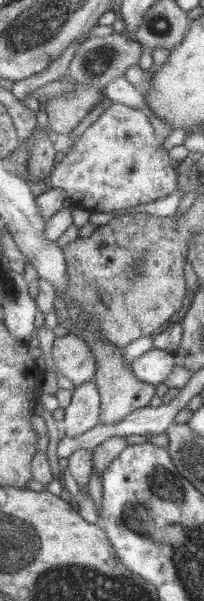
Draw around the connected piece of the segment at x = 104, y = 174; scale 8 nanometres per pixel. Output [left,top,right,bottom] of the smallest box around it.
[49,103,177,213]

